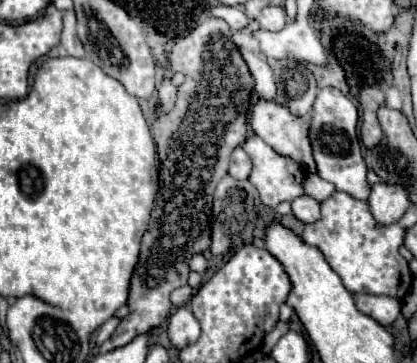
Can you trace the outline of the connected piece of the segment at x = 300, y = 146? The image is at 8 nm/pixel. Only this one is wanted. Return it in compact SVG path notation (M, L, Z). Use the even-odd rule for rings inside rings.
M257 100L255 104L251 104L251 112L249 112L249 120L253 126L253 132L263 138L279 156L291 158L295 160L299 166L303 166L307 172L315 172L315 160L311 154L311 144L309 144L309 124L303 118L295 118L287 106L279 106L277 102L263 102Z

